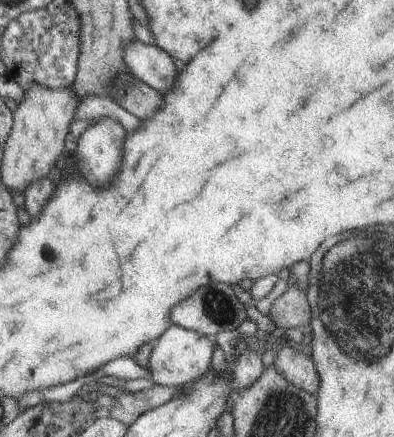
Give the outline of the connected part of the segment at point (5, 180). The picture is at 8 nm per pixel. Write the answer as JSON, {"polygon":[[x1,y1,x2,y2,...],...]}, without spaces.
{"polygon":[[33,82,24,89,24,97,13,112,13,127,5,142,1,166,2,184,12,192,24,192,28,184,44,178,54,168,54,164,66,144,68,128,80,104,74,88,56,90]]}

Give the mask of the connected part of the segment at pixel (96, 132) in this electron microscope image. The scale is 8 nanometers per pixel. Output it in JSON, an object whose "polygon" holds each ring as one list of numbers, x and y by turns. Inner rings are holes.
{"polygon":[[98,118,89,122,88,128,78,139,77,150,80,156,80,168,84,174,84,180,92,184,94,188,106,188,112,182,112,176,120,170,120,160,124,158,124,140,126,132,118,126,116,120,110,118]]}

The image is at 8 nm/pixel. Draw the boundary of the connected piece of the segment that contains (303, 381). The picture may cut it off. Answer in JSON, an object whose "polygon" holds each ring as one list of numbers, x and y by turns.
{"polygon":[[281,343,274,351,274,366,282,376,296,388,316,394,320,386,320,375,311,355,289,349]]}

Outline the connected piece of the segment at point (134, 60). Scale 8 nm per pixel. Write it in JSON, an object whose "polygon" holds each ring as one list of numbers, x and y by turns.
{"polygon":[[135,39,124,46,122,56,129,71,148,86,166,92,176,84,176,61,158,45]]}

